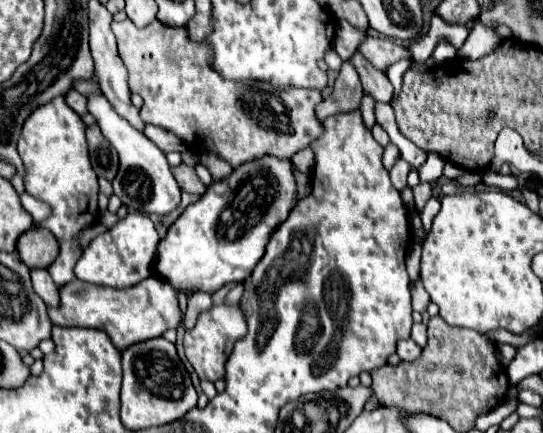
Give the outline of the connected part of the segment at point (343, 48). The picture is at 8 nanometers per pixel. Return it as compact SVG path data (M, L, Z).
M340 19L340 21L338 21L338 27L336 27L336 37L334 37L334 41L332 41L332 47L334 47L334 51L336 51L344 61L348 61L350 55L352 55L352 51L356 51L366 37L368 37L366 31L356 29L356 27L352 27L348 21Z

